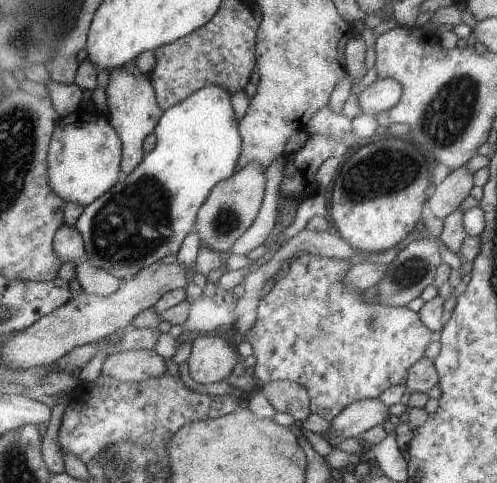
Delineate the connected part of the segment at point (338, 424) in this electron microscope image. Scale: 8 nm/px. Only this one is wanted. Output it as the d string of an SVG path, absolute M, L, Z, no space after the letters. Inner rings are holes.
M377 397L352 402L329 421L329 430L321 436L325 440L335 436L338 442L344 438L358 438L372 426L383 424L389 415L387 410Z

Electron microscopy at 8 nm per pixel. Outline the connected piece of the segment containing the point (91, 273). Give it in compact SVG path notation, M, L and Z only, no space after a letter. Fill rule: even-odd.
M85 259L75 264L75 280L80 285L85 294L93 296L109 296L117 290L123 283L121 278L109 276L107 272L99 268L91 268Z

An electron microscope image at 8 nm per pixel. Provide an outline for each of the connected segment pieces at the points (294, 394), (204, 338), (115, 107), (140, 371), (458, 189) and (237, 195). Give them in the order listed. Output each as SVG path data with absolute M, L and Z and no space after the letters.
M271 381L260 385L259 391L276 412L289 414L296 423L310 414L309 397L303 385L291 381Z
M199 334L190 339L192 345L187 370L194 382L213 384L232 374L237 362L235 352L227 344L223 346L219 336Z
M124 66L114 67L108 72L108 83L104 90L106 109L109 122L116 128L121 142L124 143L121 172L128 175L145 157L143 151L145 137L153 133L163 111L157 102L155 88L149 82L147 74L131 74L125 70Z
M139 349L109 353L101 364L99 374L119 382L143 382L147 378L159 378L165 372L165 359L162 356L154 350Z
M463 166L451 171L443 182L434 186L430 191L428 215L443 220L454 212L473 187L472 174Z
M253 162L243 166L239 172L233 172L231 176L217 182L215 188L208 194L207 200L196 213L195 230L199 234L202 246L207 246L222 255L251 226L259 210L265 184L263 170L259 165Z

